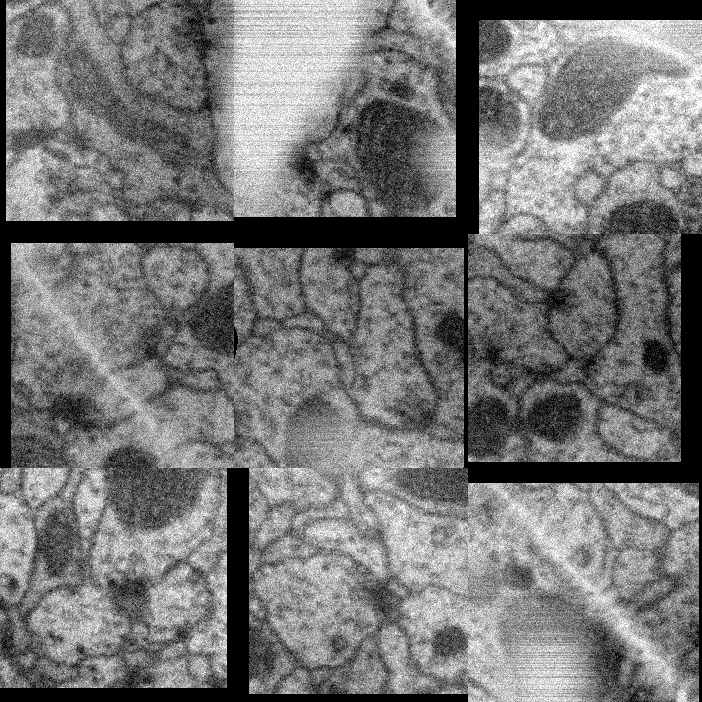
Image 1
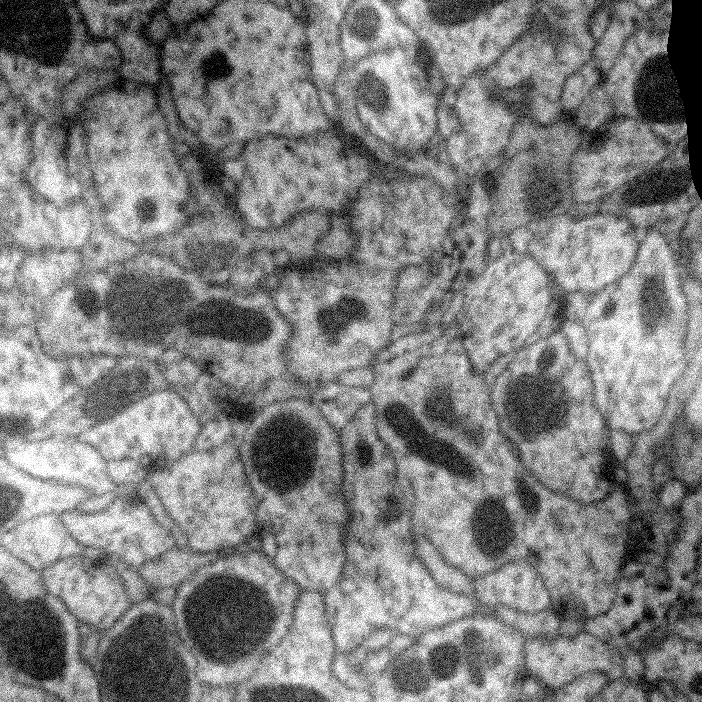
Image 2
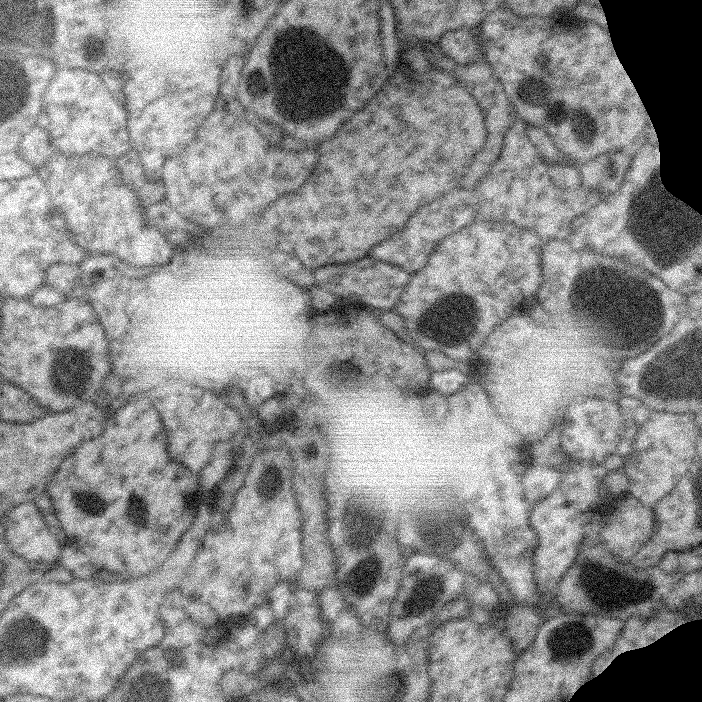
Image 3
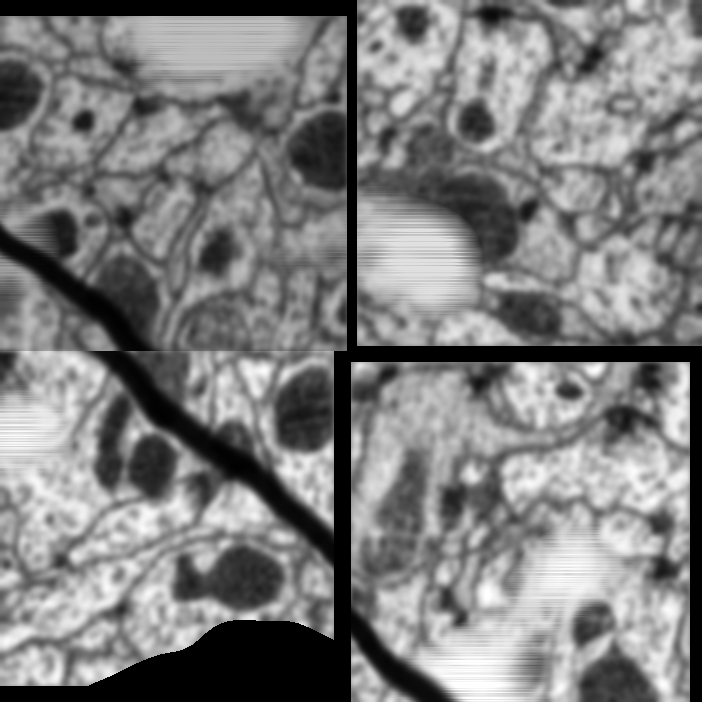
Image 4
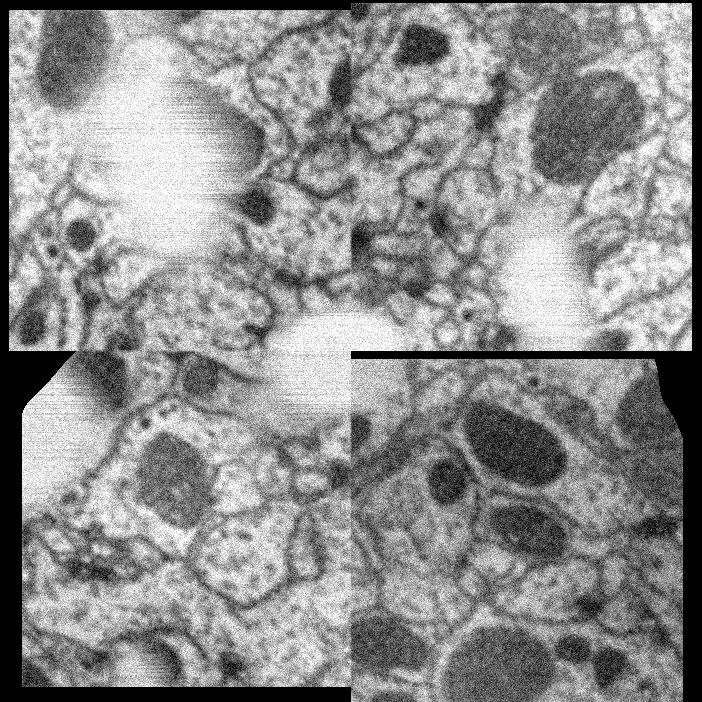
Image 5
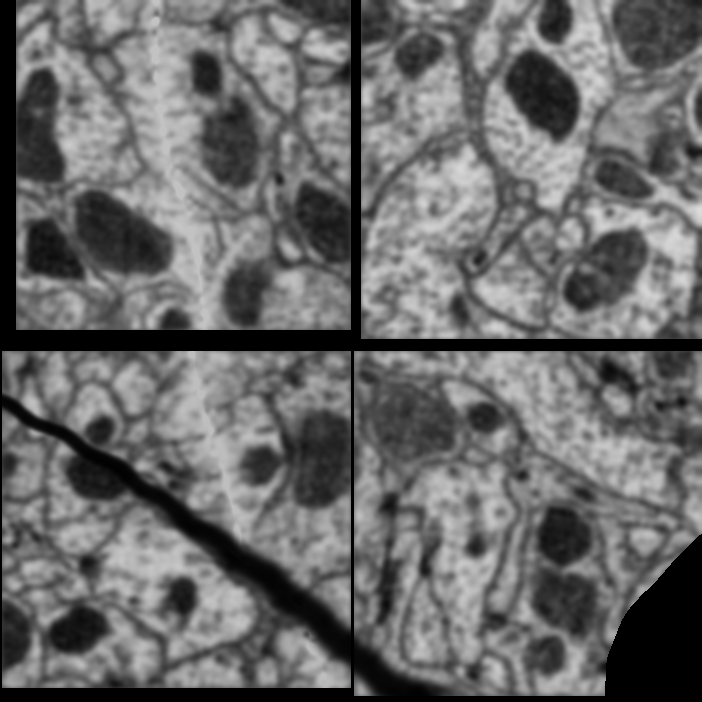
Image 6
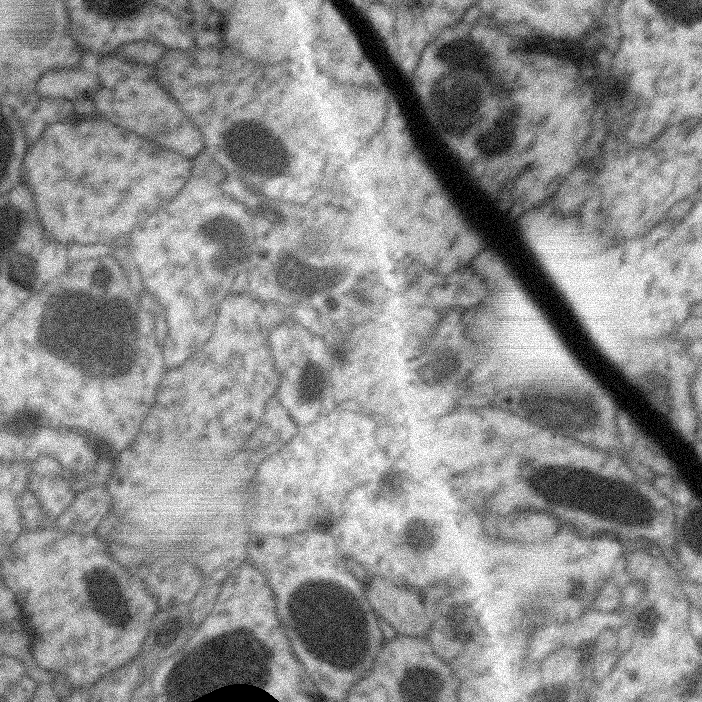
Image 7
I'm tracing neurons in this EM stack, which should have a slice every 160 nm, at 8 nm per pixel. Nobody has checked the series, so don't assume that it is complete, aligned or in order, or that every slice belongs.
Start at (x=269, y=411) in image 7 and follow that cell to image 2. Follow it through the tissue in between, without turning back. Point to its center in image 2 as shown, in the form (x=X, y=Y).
(x=386, y=585)

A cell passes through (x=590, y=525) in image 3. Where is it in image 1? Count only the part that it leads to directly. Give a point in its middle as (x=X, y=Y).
(x=9, y=537)

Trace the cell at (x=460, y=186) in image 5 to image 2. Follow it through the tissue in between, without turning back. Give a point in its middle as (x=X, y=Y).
(x=44, y=273)

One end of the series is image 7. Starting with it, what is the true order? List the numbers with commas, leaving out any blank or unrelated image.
7, 3, 2, 4, 1, 5, 6

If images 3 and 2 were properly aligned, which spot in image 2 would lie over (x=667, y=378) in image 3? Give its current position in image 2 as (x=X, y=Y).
(x=147, y=627)

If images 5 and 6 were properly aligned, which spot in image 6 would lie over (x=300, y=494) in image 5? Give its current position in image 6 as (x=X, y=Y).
(x=514, y=192)

